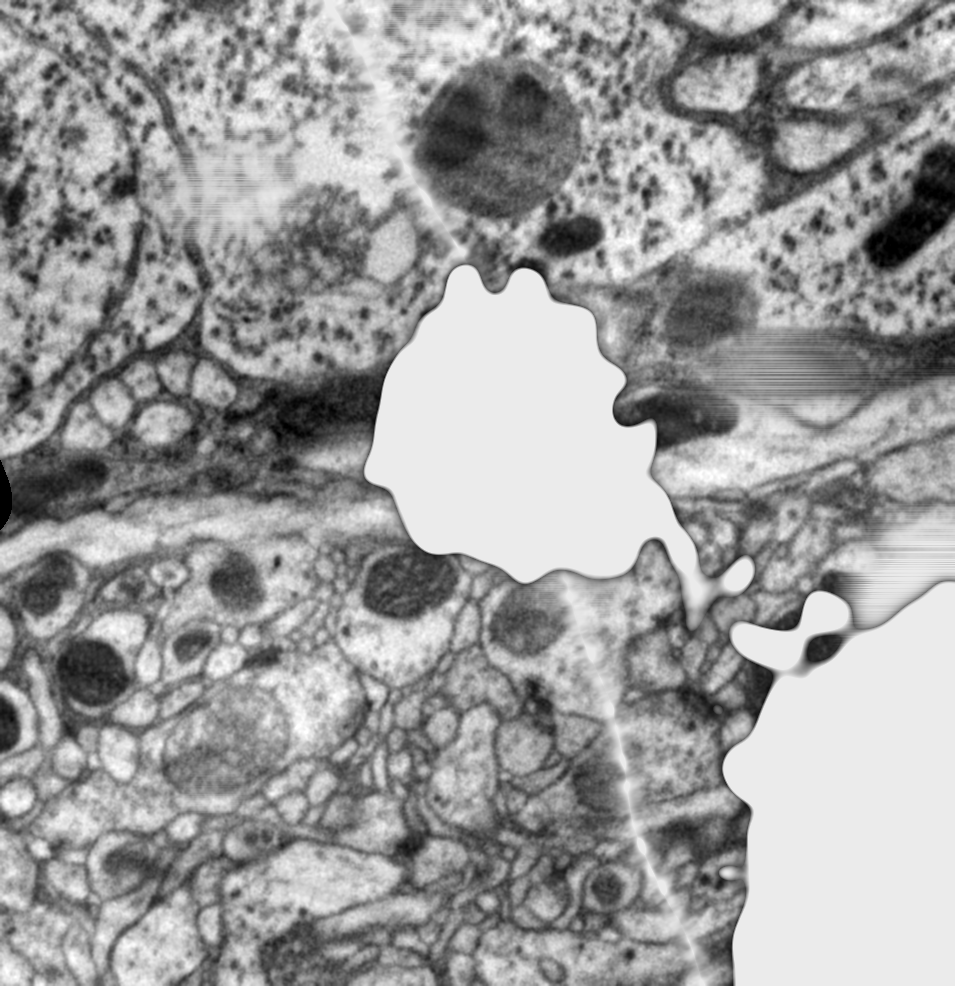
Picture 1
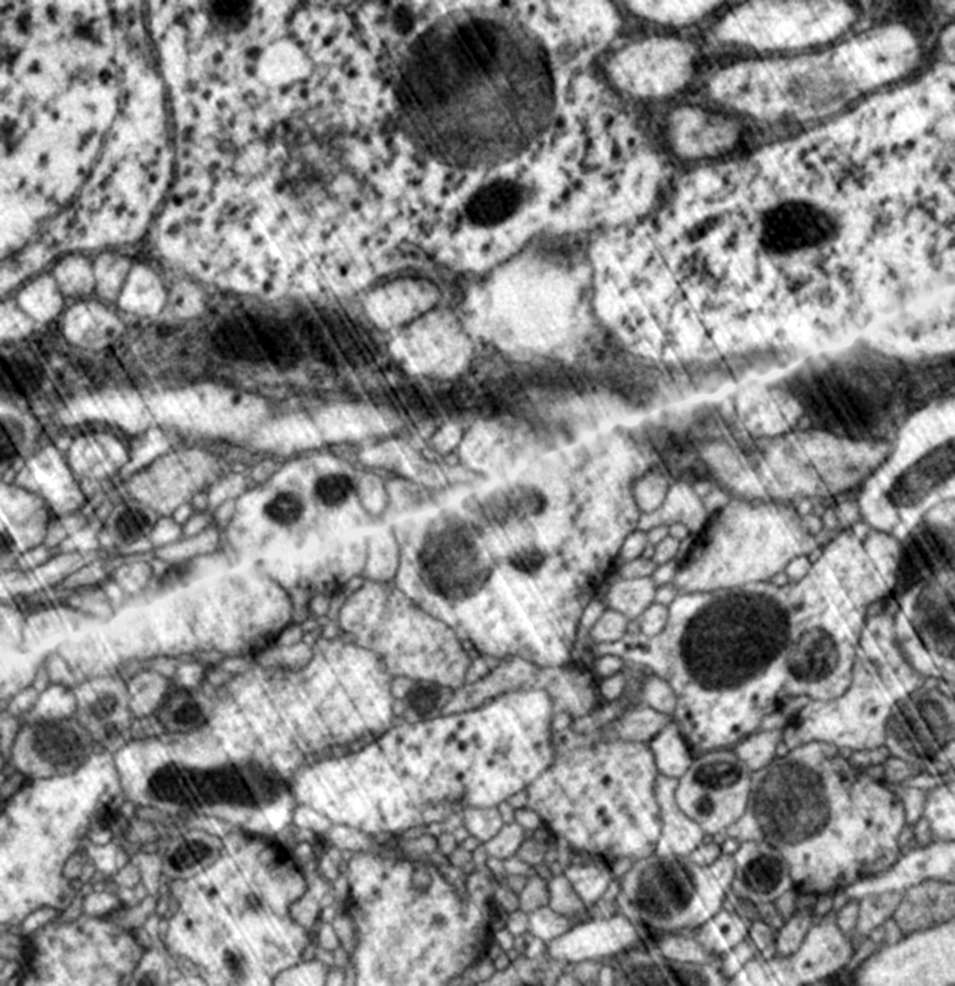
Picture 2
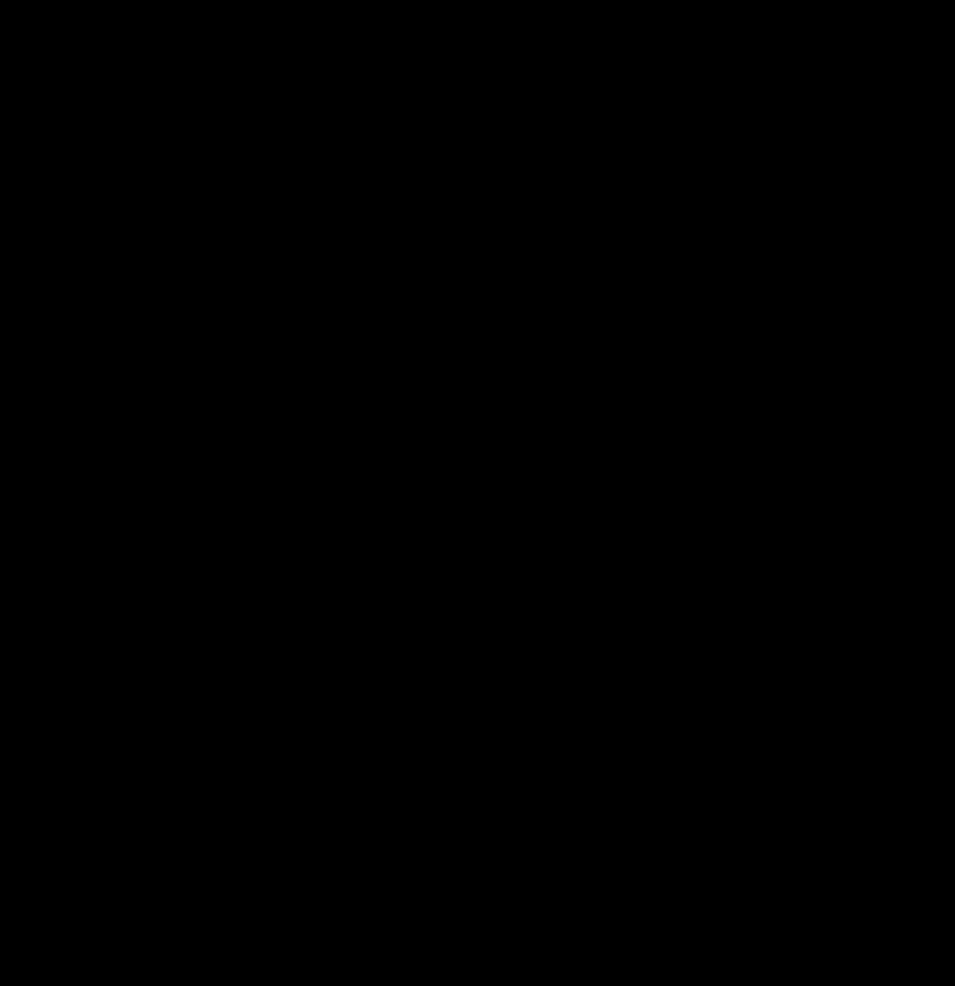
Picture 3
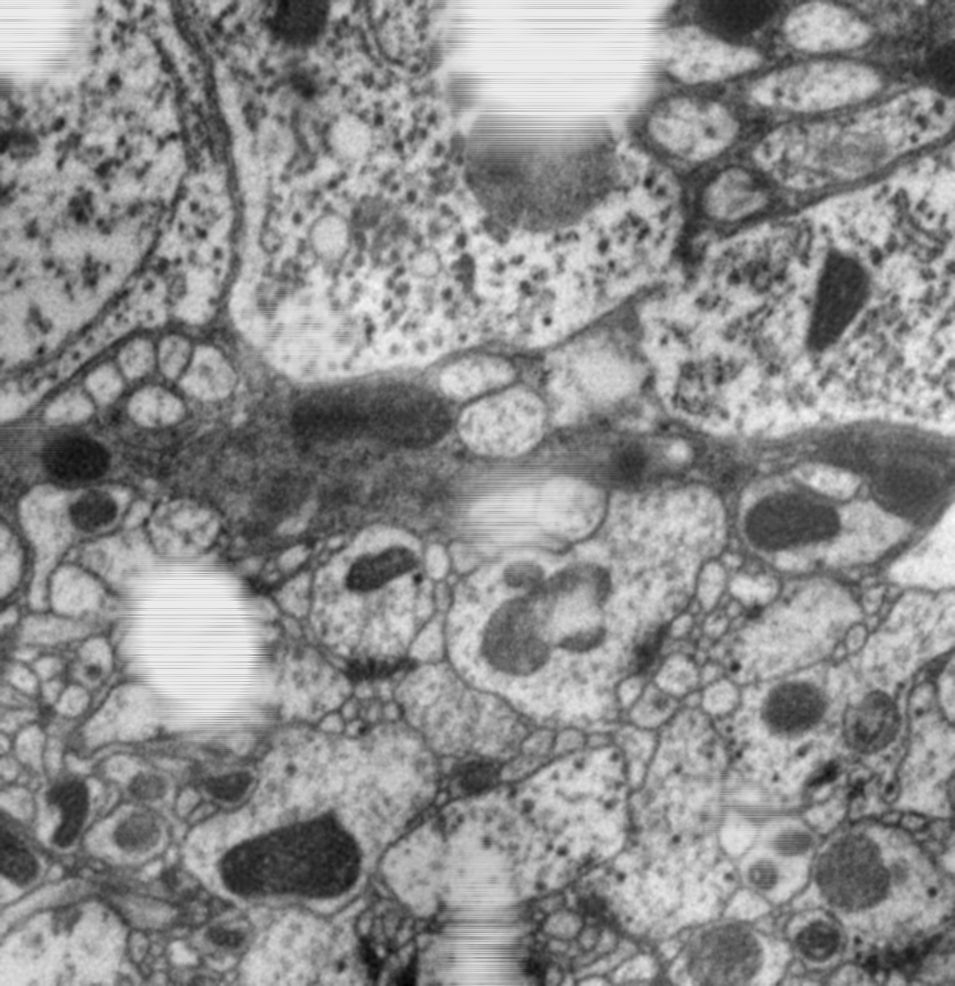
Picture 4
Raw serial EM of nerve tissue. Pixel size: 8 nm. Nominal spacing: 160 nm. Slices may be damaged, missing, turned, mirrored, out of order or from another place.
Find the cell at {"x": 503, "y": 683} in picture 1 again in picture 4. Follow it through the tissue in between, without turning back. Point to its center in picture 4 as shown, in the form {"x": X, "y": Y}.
{"x": 455, "y": 720}

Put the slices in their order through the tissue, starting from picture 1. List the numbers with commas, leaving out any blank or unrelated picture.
1, 2, 4

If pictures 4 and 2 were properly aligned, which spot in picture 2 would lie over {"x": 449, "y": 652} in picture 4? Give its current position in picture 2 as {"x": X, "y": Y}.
{"x": 393, "y": 575}

